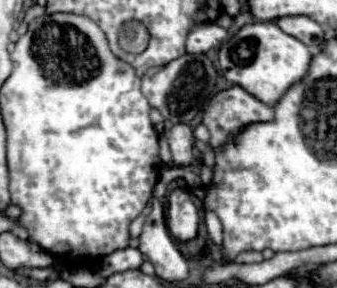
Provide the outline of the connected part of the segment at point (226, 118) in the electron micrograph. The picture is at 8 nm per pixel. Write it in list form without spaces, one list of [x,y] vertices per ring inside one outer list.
[[[240,86],[218,92],[206,106],[202,124],[210,130],[210,144],[220,148],[228,136],[252,122],[266,122],[274,118],[272,106],[260,102]]]

